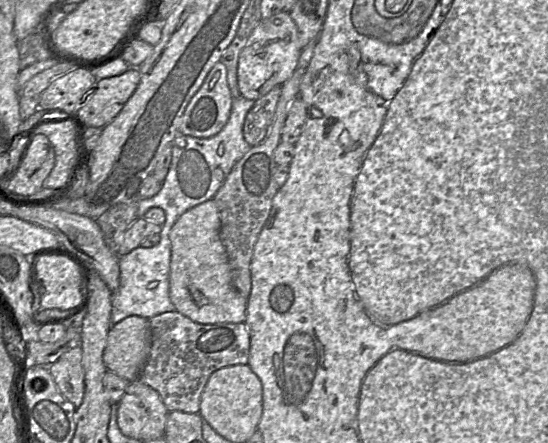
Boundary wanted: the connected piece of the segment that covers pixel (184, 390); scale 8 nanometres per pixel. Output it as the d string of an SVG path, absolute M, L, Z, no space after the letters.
M178 311L149 319L150 351L138 379L156 390L168 412L199 413L200 398L210 375L226 366L247 364L250 334L245 323L201 324Z

